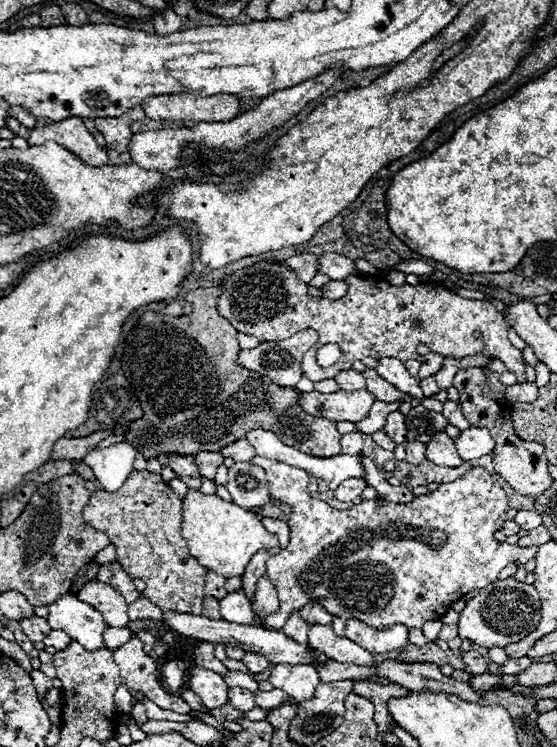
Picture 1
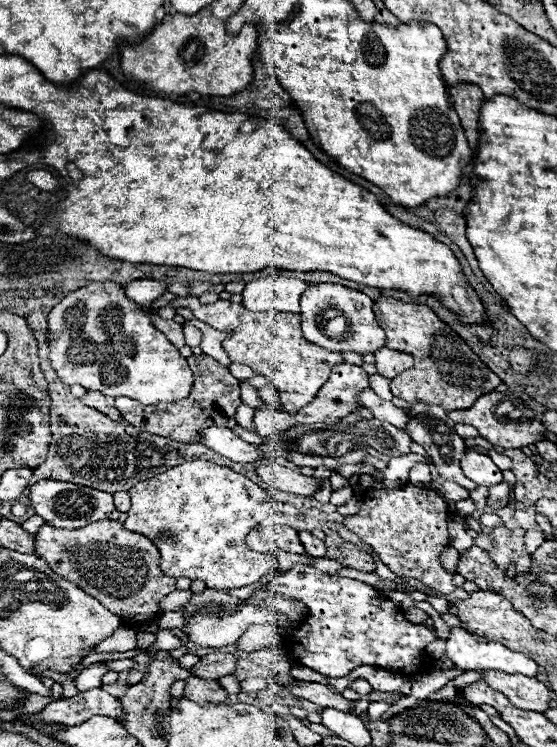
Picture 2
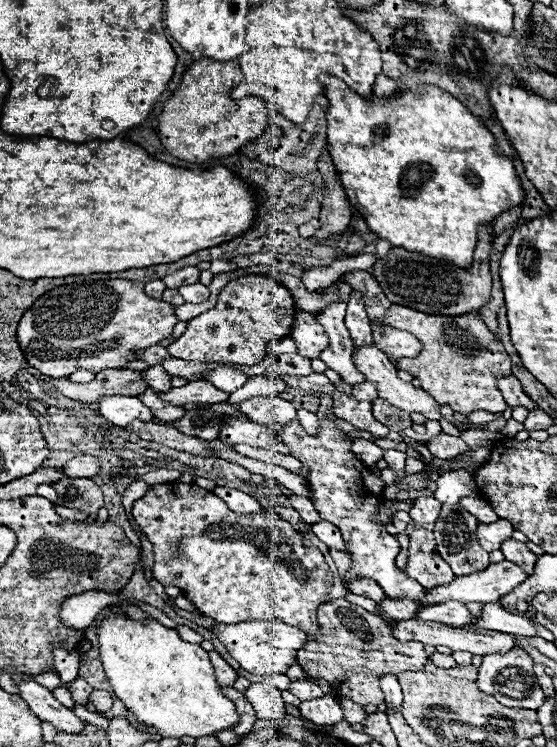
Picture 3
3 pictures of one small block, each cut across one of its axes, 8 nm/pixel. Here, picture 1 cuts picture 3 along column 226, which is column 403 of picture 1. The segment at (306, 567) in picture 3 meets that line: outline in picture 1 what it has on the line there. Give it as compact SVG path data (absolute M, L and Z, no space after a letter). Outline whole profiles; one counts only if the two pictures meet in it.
M256 456L252 464L266 470L272 498L292 506L288 518L290 544L278 554L270 556L266 562L266 574L276 586L280 598L280 608L262 620L264 626L272 630L282 630L288 616L294 610L304 608L308 600L320 600L320 604L324 604L332 616L340 616L344 620L356 618L370 628L388 624L422 628L424 622L444 616L444 612L450 608L448 604L456 602L460 596L466 596L470 590L486 588L498 578L502 568L514 562L522 566L532 560L538 550L537 546L520 548L517 544L494 540L492 534L498 518L508 508L508 498L500 482L494 480L484 468L472 468L462 478L440 484L438 490L424 496L416 496L408 506L374 498L362 500L348 510L334 510L324 500L316 500L308 494L308 474L304 470L262 456Z

